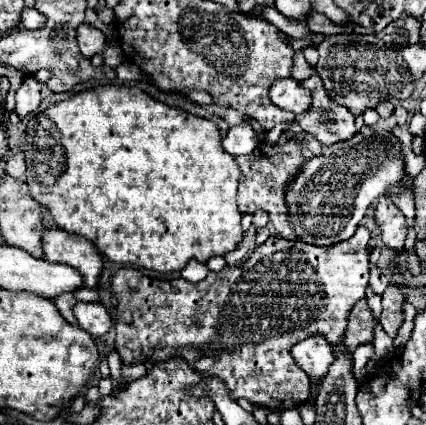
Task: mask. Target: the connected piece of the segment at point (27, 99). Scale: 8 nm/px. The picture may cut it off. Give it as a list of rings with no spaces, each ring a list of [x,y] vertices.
[[[24,76],[22,86],[16,90],[16,114],[20,116],[20,120],[34,112],[40,100],[40,82],[34,76]]]

